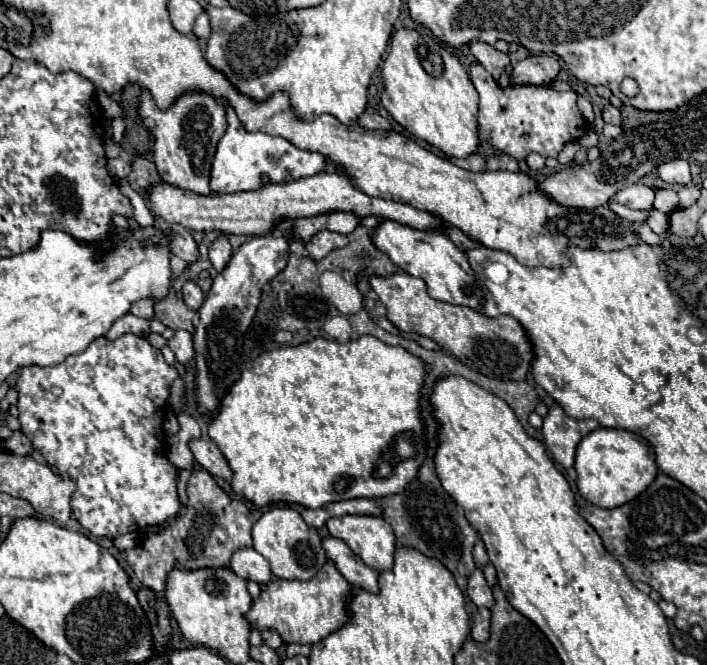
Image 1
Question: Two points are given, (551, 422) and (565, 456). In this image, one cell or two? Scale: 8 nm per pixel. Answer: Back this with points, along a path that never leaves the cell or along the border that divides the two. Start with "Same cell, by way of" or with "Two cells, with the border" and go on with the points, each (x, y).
Same cell, by way of (549, 445)

